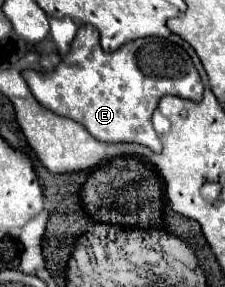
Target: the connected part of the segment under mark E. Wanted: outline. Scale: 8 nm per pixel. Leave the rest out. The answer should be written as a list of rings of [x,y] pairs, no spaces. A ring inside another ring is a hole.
[[[90,24],[78,28],[70,50],[52,70],[22,70],[22,78],[42,106],[80,122],[96,140],[140,142],[154,152],[160,152],[160,140],[150,118],[158,100],[166,94],[202,98],[202,80],[182,46],[162,38],[138,38],[114,52],[104,52],[98,32]]]

